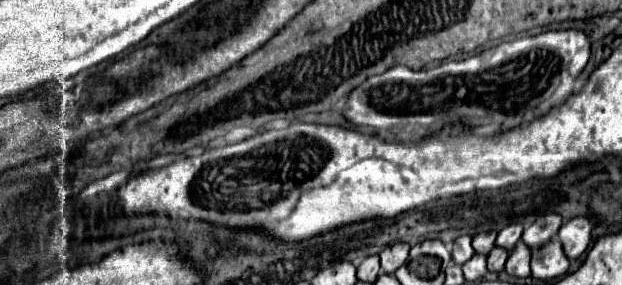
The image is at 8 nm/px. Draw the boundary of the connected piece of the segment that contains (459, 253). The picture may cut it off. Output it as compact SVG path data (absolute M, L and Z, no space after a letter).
M459 236L453 244L453 262L455 264L465 264L471 256L475 254L473 246L471 246L471 236Z

